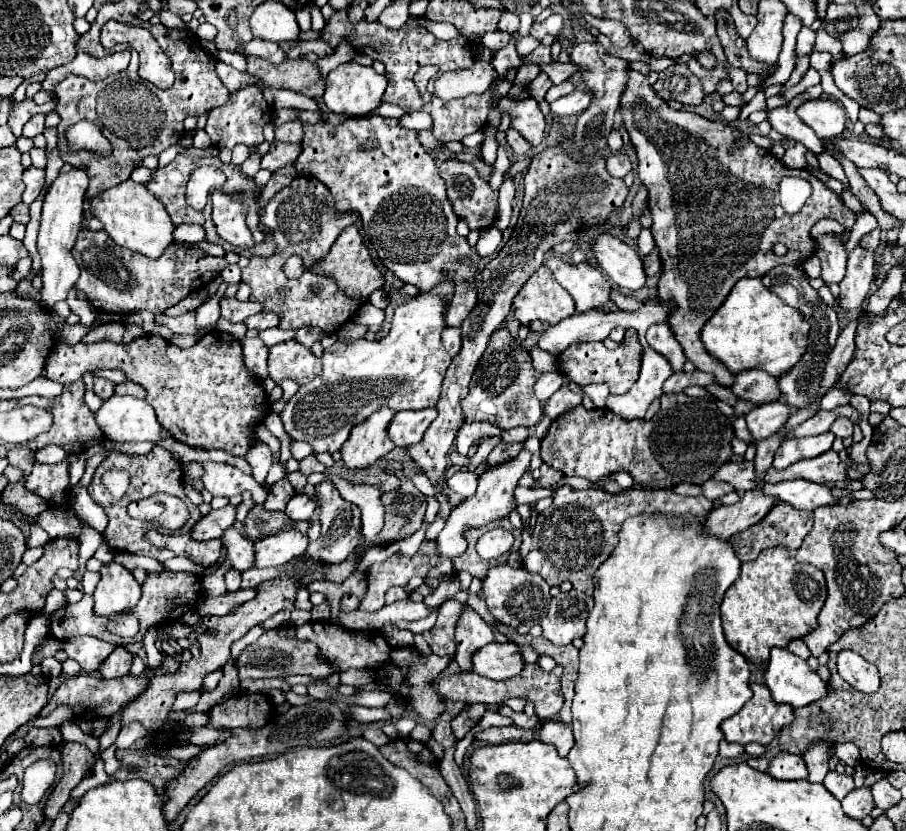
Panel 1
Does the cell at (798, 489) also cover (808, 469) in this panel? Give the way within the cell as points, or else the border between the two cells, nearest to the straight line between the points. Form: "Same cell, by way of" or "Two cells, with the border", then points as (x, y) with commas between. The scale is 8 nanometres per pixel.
Two cells, with the border (761, 485), (771, 483), (777, 484), (781, 481), (793, 479), (804, 479), (809, 480), (813, 483), (817, 482), (818, 484), (827, 485)

